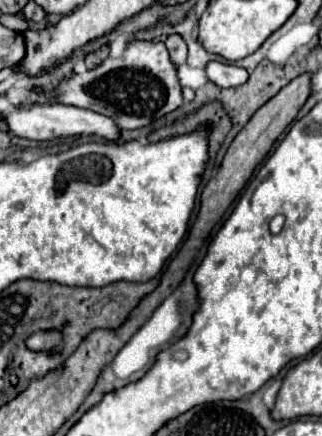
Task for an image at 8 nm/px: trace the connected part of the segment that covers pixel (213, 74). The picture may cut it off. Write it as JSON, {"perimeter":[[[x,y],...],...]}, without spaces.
{"perimeter":[[[209,62],[207,68],[205,68],[205,72],[207,72],[207,78],[213,84],[221,86],[221,88],[241,86],[249,78],[249,74],[243,68],[239,68],[235,64],[223,64],[223,62]]]}

